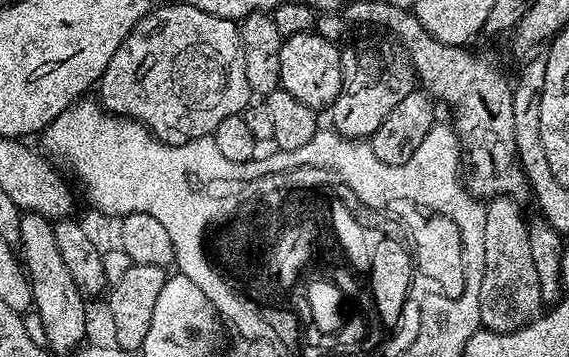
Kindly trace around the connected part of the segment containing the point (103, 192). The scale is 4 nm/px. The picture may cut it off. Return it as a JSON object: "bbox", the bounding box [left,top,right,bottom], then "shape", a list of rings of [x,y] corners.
{"bbox":[41,98,380,250],"shape":[[[80,98],[61,114],[57,114],[57,118],[53,118],[53,122],[43,129],[41,139],[46,155],[51,158],[60,156],[75,171],[76,178],[83,183],[92,202],[105,215],[122,218],[131,212],[153,214],[153,218],[157,218],[157,222],[161,222],[161,226],[169,230],[169,238],[181,244],[181,250],[187,248],[185,244],[197,242],[197,238],[202,238],[205,242],[211,242],[218,236],[220,239],[221,223],[235,215],[238,204],[261,198],[258,192],[264,192],[267,184],[275,180],[275,176],[279,176],[279,179],[291,179],[292,184],[297,182],[300,185],[303,184],[303,176],[315,176],[315,172],[319,172],[319,182],[330,184],[332,181],[327,180],[327,176],[331,176],[331,168],[335,168],[335,160],[339,160],[343,152],[359,152],[359,156],[363,156],[363,160],[371,160],[371,164],[378,164],[380,161],[375,157],[370,141],[351,140],[334,129],[321,128],[308,145],[301,146],[300,149],[275,150],[272,151],[273,154],[263,158],[257,156],[249,162],[233,163],[221,155],[221,150],[217,150],[217,142],[211,136],[202,136],[184,144],[162,144],[137,121],[112,114],[91,98]]]}

